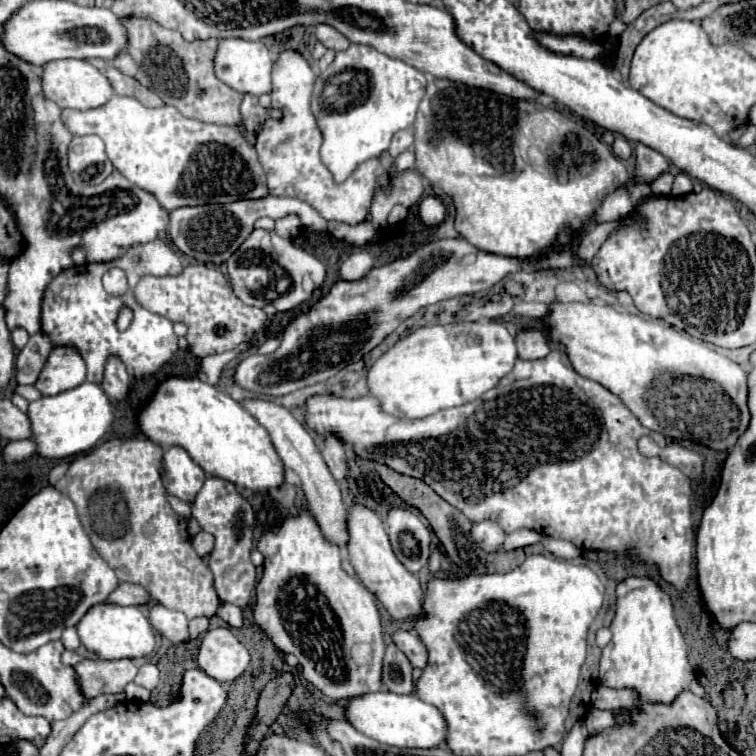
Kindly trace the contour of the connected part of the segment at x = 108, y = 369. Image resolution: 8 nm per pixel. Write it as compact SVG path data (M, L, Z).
M108 356L108 362L104 366L102 388L112 400L122 400L126 396L130 388L130 376L118 356Z

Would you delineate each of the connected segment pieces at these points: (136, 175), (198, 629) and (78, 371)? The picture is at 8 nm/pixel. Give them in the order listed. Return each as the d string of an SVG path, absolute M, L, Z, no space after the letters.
M114 94L106 104L90 110L62 110L62 122L74 136L98 134L106 144L106 156L112 166L138 188L156 196L160 206L168 212L184 206L226 204L244 198L264 198L268 194L264 170L258 162L256 150L248 146L246 138L230 126L204 124L182 116L174 106L148 108L136 98Z
M198 616L198 618L192 618L192 620L190 620L190 636L192 636L192 640L194 640L198 634L202 634L204 630L208 630L208 622L210 622L208 616Z
M56 346L34 386L44 396L54 396L80 386L86 380L86 364L74 346Z

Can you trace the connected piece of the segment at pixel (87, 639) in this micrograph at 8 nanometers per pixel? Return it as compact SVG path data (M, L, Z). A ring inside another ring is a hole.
M94 604L82 620L76 624L78 636L88 652L102 660L122 660L122 658L144 658L154 650L154 630L146 614L138 606L118 606L118 604Z

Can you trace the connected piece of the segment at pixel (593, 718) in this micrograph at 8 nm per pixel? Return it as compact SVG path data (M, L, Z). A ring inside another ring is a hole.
M590 710L584 722L586 722L586 728L588 728L590 736L592 736L592 734L598 734L600 730L614 724L614 714L608 714L606 710Z

